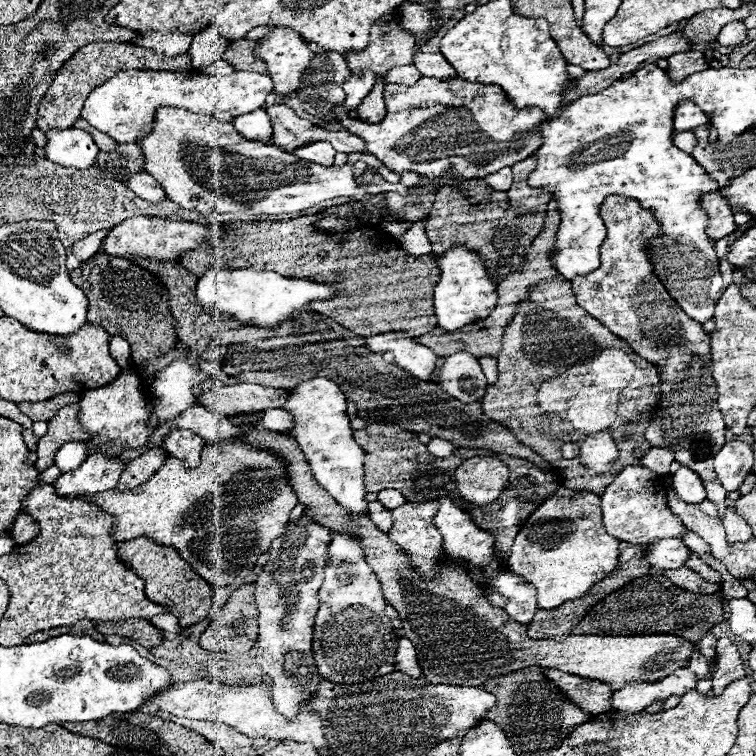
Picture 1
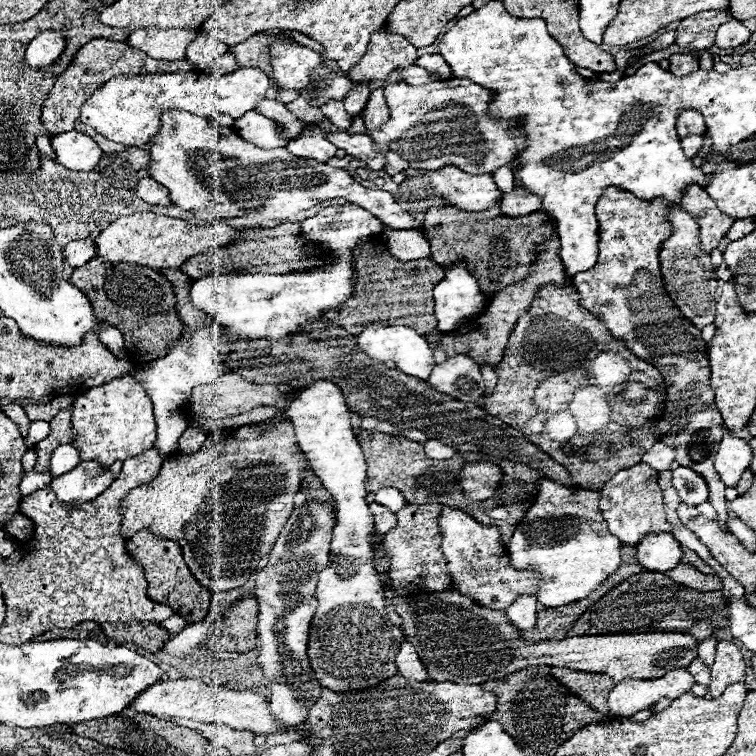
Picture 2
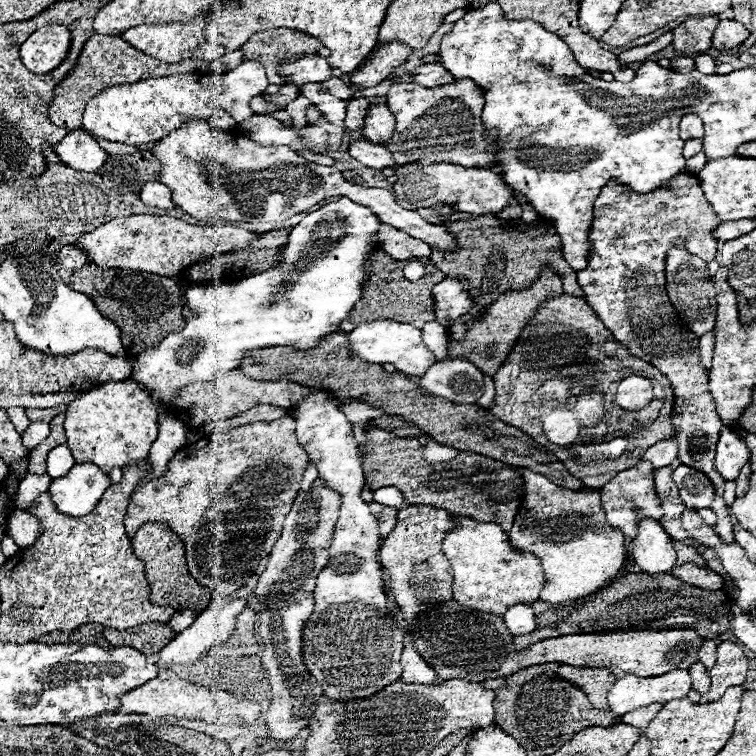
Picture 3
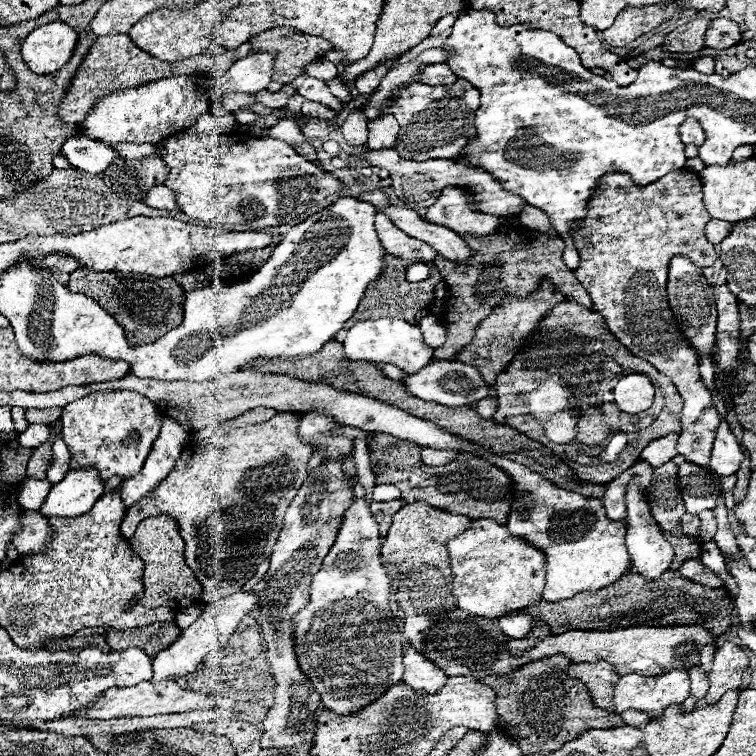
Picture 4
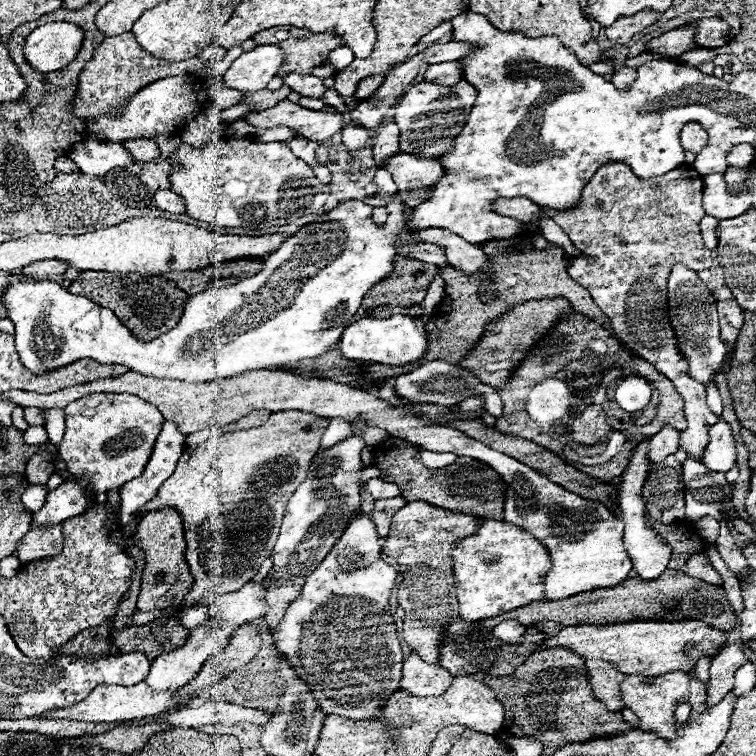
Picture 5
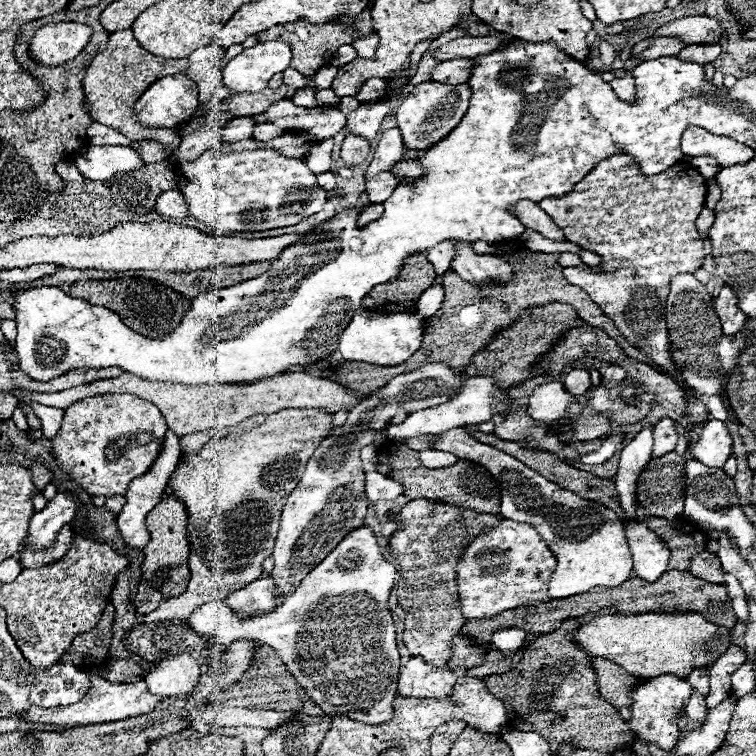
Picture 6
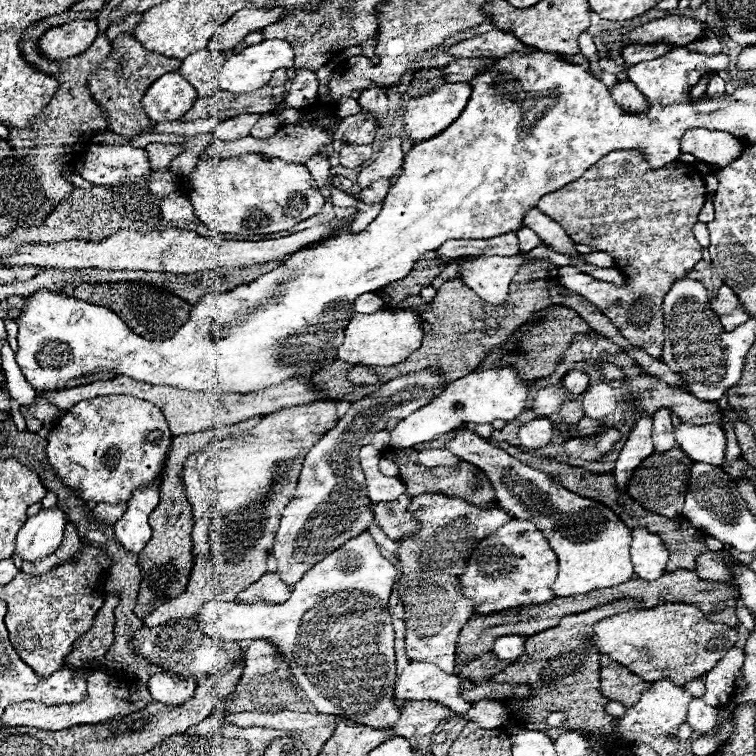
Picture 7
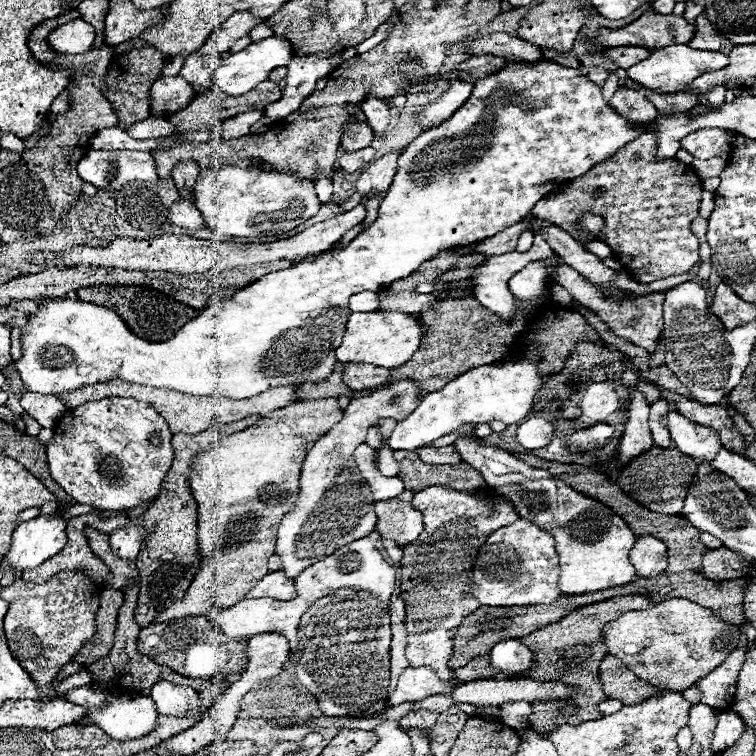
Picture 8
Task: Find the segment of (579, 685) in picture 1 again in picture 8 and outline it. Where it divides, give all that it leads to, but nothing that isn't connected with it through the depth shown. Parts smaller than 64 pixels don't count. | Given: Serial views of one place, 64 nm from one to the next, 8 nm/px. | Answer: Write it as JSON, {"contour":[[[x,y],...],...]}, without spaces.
{"contour":[[[610,654],[600,662],[600,682],[606,696],[620,700],[622,704],[638,704],[658,694],[656,686],[640,680],[630,668]]]}

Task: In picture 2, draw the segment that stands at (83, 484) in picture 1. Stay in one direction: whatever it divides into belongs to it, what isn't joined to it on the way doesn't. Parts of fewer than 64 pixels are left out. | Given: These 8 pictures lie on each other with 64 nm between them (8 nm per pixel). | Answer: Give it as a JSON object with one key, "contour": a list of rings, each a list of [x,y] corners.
{"contour":[[[96,460],[80,462],[74,470],[56,476],[52,480],[52,490],[64,504],[92,502],[96,500],[108,486],[112,486],[114,474],[108,466],[100,466]]]}

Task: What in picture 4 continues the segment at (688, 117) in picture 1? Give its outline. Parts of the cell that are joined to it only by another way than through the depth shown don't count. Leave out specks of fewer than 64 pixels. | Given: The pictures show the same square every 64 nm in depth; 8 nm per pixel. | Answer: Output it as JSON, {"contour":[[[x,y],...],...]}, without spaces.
{"contour":[[[688,118],[680,124],[680,138],[684,144],[696,144],[702,146],[704,144],[704,130],[700,126],[700,122],[696,118]]]}

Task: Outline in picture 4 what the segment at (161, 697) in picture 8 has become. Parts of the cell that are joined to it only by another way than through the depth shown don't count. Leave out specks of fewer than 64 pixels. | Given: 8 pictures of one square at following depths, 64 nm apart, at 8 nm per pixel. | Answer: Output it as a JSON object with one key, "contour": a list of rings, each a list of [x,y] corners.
{"contour":[[[236,592],[232,596],[220,598],[216,602],[210,602],[208,606],[204,606],[202,616],[186,630],[182,630],[180,638],[166,650],[160,650],[154,656],[154,682],[160,680],[180,680],[180,676],[190,674],[196,670],[196,666],[206,658],[208,652],[212,652],[214,648],[220,646],[220,642],[228,642],[228,638],[236,632],[238,622],[246,616],[252,614],[254,606],[258,604],[258,598],[254,592]]]}

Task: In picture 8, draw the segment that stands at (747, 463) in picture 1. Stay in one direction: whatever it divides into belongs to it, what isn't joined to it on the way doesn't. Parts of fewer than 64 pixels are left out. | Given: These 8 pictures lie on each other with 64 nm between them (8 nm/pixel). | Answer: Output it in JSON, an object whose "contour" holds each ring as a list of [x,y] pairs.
{"contour":[[[676,410],[668,412],[668,430],[674,446],[694,460],[712,462],[722,448],[720,434],[716,434],[716,430],[690,422]]]}

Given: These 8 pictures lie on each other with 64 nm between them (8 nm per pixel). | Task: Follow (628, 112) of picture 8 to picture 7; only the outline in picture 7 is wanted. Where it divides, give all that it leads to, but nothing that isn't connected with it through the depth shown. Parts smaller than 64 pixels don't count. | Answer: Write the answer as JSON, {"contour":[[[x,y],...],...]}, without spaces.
{"contour":[[[626,80],[626,82],[616,82],[612,88],[612,98],[624,106],[626,112],[644,112],[648,108],[646,98],[638,92],[638,88]]]}

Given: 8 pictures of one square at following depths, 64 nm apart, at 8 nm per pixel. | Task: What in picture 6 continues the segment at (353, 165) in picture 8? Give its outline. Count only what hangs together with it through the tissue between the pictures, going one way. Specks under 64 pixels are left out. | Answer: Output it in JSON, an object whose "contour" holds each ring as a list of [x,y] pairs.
{"contour":[[[346,134],[344,142],[342,142],[342,150],[340,156],[346,164],[362,164],[364,158],[370,154],[370,142],[356,136],[356,134]]]}

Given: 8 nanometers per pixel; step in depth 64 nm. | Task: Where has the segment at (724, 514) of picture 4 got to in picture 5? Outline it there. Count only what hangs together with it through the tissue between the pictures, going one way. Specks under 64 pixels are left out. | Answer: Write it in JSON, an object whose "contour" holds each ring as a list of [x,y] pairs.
{"contour":[[[724,518],[720,520],[720,534],[716,540],[716,548],[732,572],[740,574],[748,568],[748,562],[742,554],[742,548],[738,546],[738,542],[736,542],[736,538],[734,538],[734,534],[732,534],[732,530]]]}

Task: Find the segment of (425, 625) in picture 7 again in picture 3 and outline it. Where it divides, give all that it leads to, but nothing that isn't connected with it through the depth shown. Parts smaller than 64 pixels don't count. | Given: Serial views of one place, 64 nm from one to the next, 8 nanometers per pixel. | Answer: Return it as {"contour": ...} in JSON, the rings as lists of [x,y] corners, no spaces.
{"contour":[[[410,504],[398,512],[396,528],[384,538],[380,546],[380,562],[390,578],[396,604],[400,606],[404,620],[410,624],[426,604],[452,598],[452,570],[446,556],[440,552],[446,534],[454,522],[450,514],[436,506]]]}

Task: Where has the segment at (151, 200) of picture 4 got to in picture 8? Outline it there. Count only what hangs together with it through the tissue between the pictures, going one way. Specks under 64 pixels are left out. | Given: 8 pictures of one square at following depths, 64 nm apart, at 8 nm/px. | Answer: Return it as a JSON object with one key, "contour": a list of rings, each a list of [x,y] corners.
{"contour":[[[178,198],[176,204],[172,204],[168,208],[168,220],[180,228],[190,228],[190,230],[198,230],[204,228],[204,220],[200,216],[200,212],[196,210],[196,206],[184,198]]]}

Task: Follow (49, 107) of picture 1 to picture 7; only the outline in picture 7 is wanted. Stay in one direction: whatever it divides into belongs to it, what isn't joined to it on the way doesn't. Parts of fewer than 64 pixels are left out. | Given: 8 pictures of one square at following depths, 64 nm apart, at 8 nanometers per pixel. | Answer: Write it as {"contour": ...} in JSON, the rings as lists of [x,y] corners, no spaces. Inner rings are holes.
{"contour":[[[130,14],[126,20],[109,25],[106,36],[112,40],[112,52],[108,54],[108,58],[104,58],[104,62],[100,62],[96,66],[94,74],[88,78],[88,90],[90,90],[92,98],[106,112],[108,129],[128,136],[128,138],[138,136],[144,128],[150,126],[150,120],[144,116],[141,104],[146,90],[162,74],[178,70],[182,64],[181,60],[166,58],[156,52],[146,50],[134,36],[130,36],[134,32],[134,26],[138,20],[140,20],[140,14]],[[116,36],[120,36],[120,38],[116,38]]]}

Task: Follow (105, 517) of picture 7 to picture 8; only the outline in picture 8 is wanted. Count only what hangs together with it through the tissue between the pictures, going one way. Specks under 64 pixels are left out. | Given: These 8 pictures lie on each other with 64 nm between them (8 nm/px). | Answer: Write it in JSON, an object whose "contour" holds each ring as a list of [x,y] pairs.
{"contour":[[[94,510],[94,512],[82,514],[82,516],[70,518],[70,520],[68,520],[68,526],[66,526],[68,542],[66,542],[64,550],[62,550],[60,554],[56,554],[56,556],[48,558],[48,562],[40,564],[38,568],[26,570],[26,572],[22,574],[22,578],[24,578],[24,580],[30,580],[30,582],[36,582],[36,584],[42,584],[42,582],[46,582],[48,578],[52,578],[52,574],[56,574],[56,572],[60,572],[60,570],[82,570],[82,572],[84,572],[86,576],[90,576],[96,584],[104,584],[104,582],[106,582],[106,578],[108,578],[108,568],[106,568],[106,564],[104,564],[98,556],[94,556],[94,554],[92,554],[90,546],[86,544],[84,528],[86,528],[86,526],[92,526],[92,528],[96,528],[96,530],[100,530],[100,532],[112,534],[112,532],[114,532],[116,528],[120,528],[124,522],[126,522],[126,516],[114,516],[114,518],[108,518],[108,520],[106,520],[106,518],[102,518],[102,516],[100,516],[100,510]]]}

